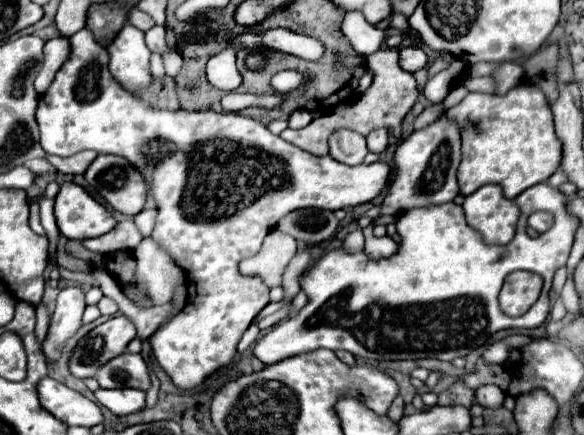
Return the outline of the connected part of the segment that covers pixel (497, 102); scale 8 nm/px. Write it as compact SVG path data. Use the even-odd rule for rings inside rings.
M519 84L511 88L505 96L471 92L463 98L463 102L445 110L445 116L453 120L461 132L463 146L461 146L461 164L457 170L461 196L469 196L485 184L499 184L507 198L515 198L529 186L545 182L561 162L561 144L553 130L551 108L549 104L545 104L543 92L539 88L533 88L531 84Z

